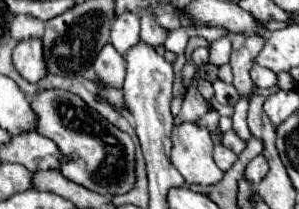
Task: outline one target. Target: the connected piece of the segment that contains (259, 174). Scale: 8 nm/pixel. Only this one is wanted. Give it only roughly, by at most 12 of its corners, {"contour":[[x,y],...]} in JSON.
{"contour":[[263,155],[247,163],[245,177],[261,183],[269,165]]}

